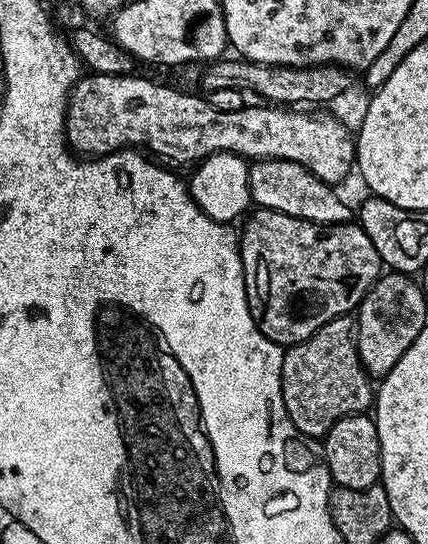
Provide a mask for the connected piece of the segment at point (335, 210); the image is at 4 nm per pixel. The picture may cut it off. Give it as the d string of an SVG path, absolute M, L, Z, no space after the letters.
M256 159L249 164L250 198L259 208L288 213L288 217L300 217L313 223L348 223L352 219L352 207L337 195L335 188L316 177L304 165L283 159Z

